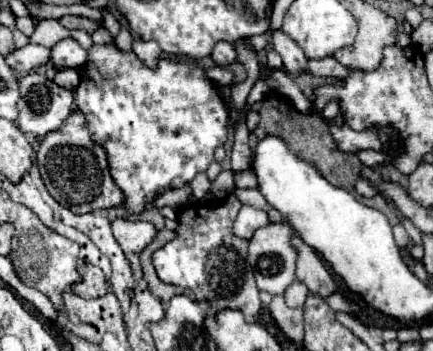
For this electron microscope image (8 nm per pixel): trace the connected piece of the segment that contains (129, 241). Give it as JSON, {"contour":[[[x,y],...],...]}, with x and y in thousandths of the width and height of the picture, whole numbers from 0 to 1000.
{"contour":[[[268,621],[259,632],[259,661],[263,678],[273,684],[282,718],[291,724],[309,786],[328,792],[328,764],[323,764],[323,718],[356,684],[360,655],[346,632],[305,632],[305,627],[282,627]]]}

